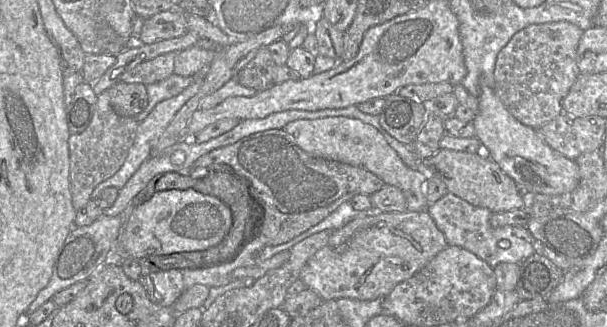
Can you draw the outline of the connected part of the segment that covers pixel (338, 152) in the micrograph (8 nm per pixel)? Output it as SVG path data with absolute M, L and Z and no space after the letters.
M328 117L323 119L295 120L288 123L283 129L293 138L296 145L306 153L323 159L362 167L378 176L385 184L399 188L406 198L408 212L419 212L427 209L429 204L425 195L425 185L428 174L423 169L411 169L408 167L396 151L390 147L384 136L372 125L349 117Z

